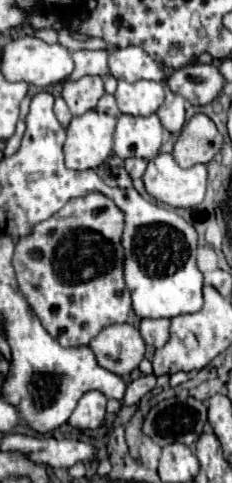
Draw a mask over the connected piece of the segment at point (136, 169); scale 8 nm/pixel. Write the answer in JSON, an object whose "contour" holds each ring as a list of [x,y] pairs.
{"contour":[[[128,158],[126,160],[126,170],[132,178],[142,178],[144,170],[146,170],[146,160],[142,158]]]}

